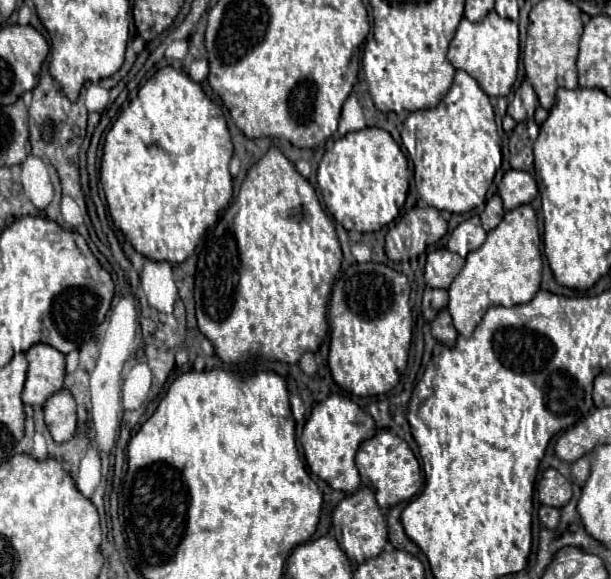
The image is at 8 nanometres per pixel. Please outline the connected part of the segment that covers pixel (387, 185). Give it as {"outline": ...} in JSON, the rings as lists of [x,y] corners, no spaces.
{"outline":[[[363,128],[361,132],[349,132],[349,136],[339,138],[325,154],[317,170],[317,186],[321,190],[324,205],[333,214],[333,218],[343,224],[345,230],[357,232],[375,232],[385,224],[393,222],[405,204],[409,188],[409,164],[399,144],[383,128]]]}

